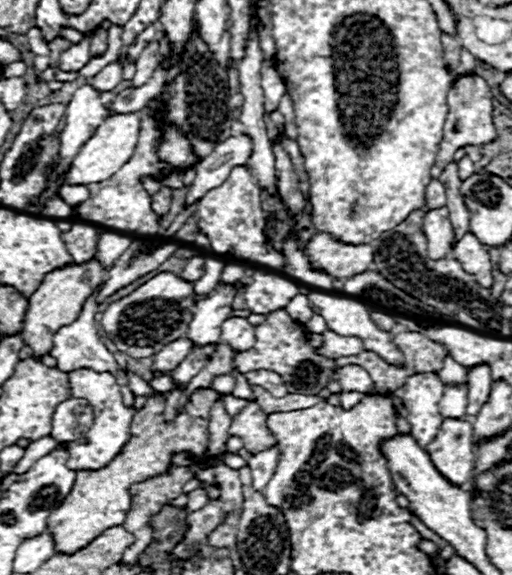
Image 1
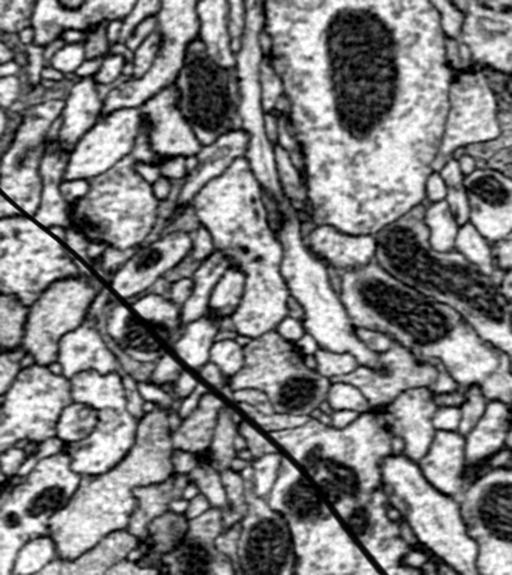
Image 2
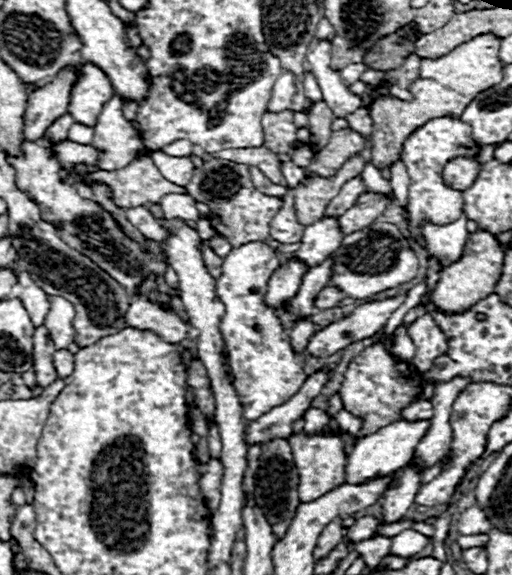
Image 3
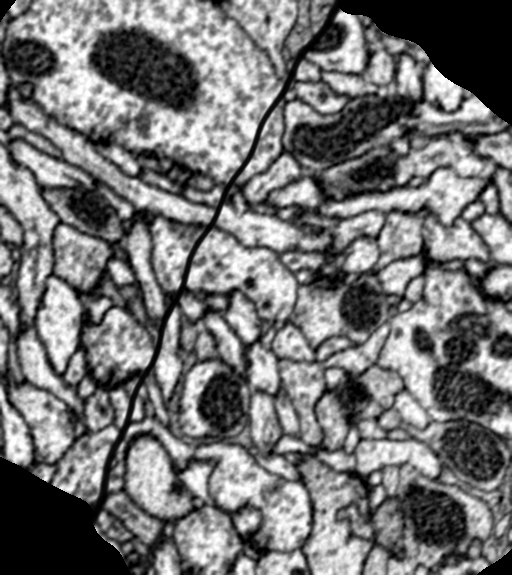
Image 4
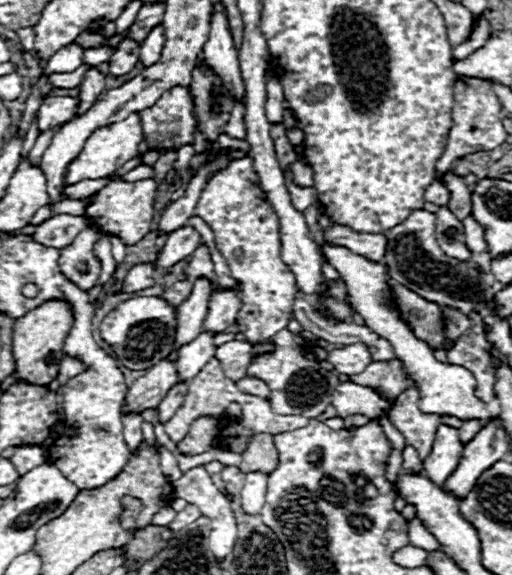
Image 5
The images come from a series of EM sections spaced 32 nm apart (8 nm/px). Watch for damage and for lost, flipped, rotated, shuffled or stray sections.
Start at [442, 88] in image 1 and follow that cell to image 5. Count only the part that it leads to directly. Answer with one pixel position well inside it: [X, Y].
[339, 14]

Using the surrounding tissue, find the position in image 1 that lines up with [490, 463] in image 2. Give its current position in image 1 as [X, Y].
[496, 451]

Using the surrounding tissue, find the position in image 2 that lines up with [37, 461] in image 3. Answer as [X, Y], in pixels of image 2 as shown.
[449, 87]

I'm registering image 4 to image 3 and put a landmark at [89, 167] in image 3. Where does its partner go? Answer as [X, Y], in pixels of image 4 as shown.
[438, 200]

